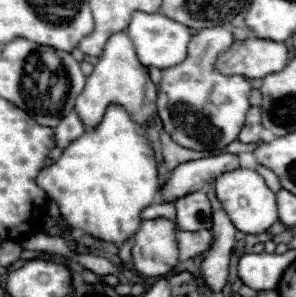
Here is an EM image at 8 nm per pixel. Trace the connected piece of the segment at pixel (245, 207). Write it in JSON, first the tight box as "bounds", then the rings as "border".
{"bounds":[215,168,277,234],"border":[[[239,168],[233,172],[225,172],[215,180],[215,194],[219,202],[223,204],[223,210],[231,218],[233,226],[245,234],[261,234],[267,228],[271,228],[277,222],[277,204],[275,204],[275,192],[271,192],[265,184],[265,180],[255,172],[247,168]]]}

